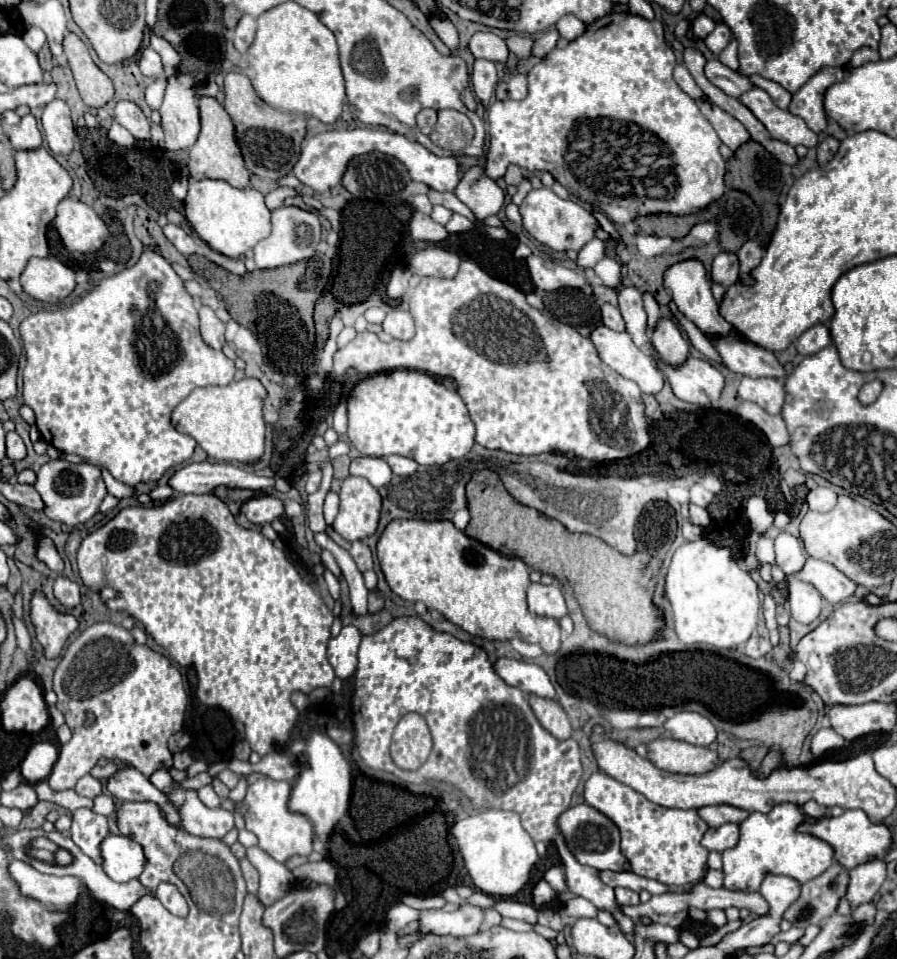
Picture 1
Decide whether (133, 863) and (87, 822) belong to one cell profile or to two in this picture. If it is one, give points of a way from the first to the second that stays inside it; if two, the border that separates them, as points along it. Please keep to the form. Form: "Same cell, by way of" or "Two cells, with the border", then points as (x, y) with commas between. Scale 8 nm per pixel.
Two cells, with the border (100, 864), (100, 842), (103, 842), (104, 838), (107, 837), (107, 835), (112, 830)

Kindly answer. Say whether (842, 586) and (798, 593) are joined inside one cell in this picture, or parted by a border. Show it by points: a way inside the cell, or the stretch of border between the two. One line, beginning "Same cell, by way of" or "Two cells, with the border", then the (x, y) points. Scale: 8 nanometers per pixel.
Two cells, with the border (794, 576), (799, 581), (814, 585), (825, 601)

